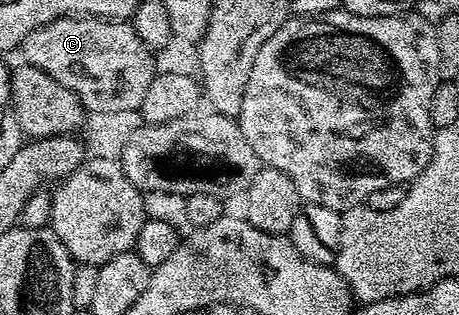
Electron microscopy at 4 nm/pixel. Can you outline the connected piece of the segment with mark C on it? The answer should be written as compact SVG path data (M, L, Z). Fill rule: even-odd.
M59 16L27 36L25 48L31 56L28 58L44 67L72 69L88 77L95 84L96 91L103 93L101 95L143 94L157 71L157 64L151 58L152 47L143 41L134 24L130 20L106 21L103 17L69 16Z

